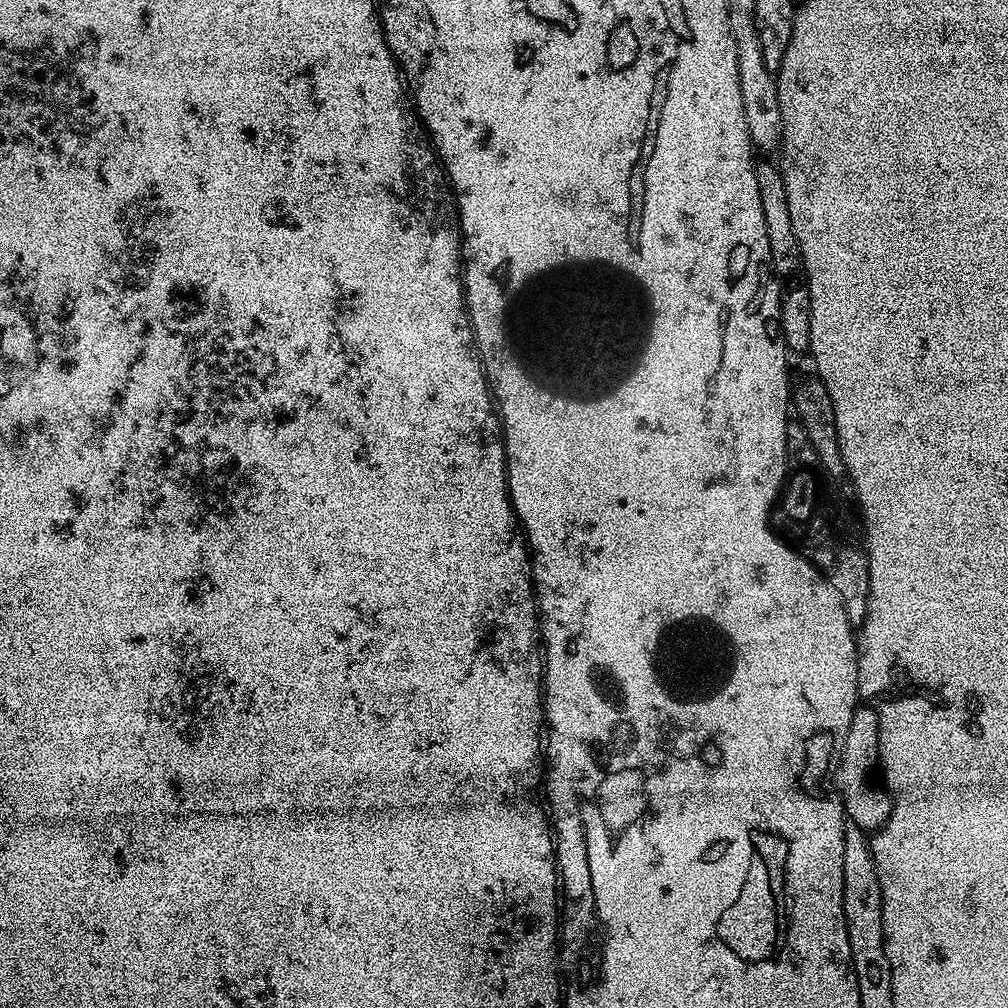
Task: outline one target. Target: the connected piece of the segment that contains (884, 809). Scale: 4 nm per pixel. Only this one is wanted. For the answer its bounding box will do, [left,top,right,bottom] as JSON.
[833,705,892,832]

